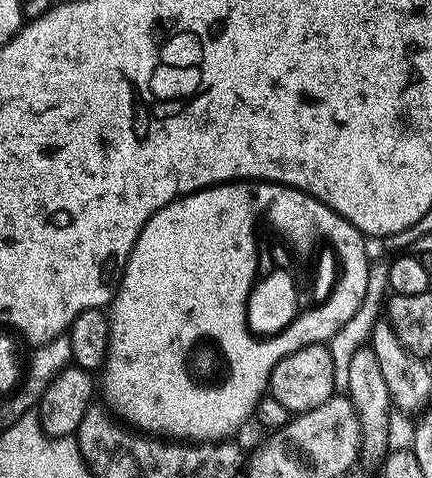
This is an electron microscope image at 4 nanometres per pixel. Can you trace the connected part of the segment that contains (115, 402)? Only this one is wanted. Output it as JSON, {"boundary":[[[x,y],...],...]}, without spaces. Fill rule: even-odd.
{"boundary":[[[259,180],[221,182],[218,186],[207,186],[204,190],[196,190],[193,194],[186,194],[182,198],[175,198],[173,202],[168,202],[161,210],[154,212],[154,216],[150,216],[150,220],[146,220],[134,248],[128,253],[128,263],[125,264],[124,272],[118,279],[110,309],[107,311],[110,340],[108,341],[108,354],[104,358],[102,367],[102,375],[104,374],[103,405],[121,423],[148,436],[163,436],[168,440],[191,440],[196,444],[203,442],[215,444],[231,439],[232,433],[224,426],[224,416],[222,416],[222,408],[220,408],[220,392],[216,392],[218,390],[216,376],[224,376],[224,366],[240,366],[240,360],[242,360],[242,364],[272,362],[277,365],[278,360],[282,360],[298,348],[324,344],[331,340],[339,329],[358,312],[363,297],[366,296],[370,255],[368,256],[364,251],[364,242],[366,243],[365,235],[355,230],[344,218],[339,218],[329,206],[322,204],[309,194],[303,194],[301,190],[296,190],[293,186],[281,186],[278,182]],[[260,210],[268,210],[268,214],[272,214],[272,222],[276,222],[276,226],[284,226],[284,230],[308,230],[308,234],[312,234],[312,230],[324,230],[324,234],[328,234],[328,238],[332,238],[332,242],[336,242],[336,250],[340,250],[340,258],[344,258],[344,282],[331,287],[332,295],[320,300],[320,310],[312,310],[312,314],[304,314],[304,318],[300,318],[300,322],[296,322],[296,326],[292,326],[292,330],[288,330],[288,334],[284,334],[284,338],[276,338],[276,342],[264,342],[264,346],[256,346],[256,342],[252,342],[252,338],[248,338],[248,334],[244,334],[244,294],[252,294],[251,288],[248,287],[248,278],[252,278],[252,218],[256,218],[256,214],[260,214]]]}

